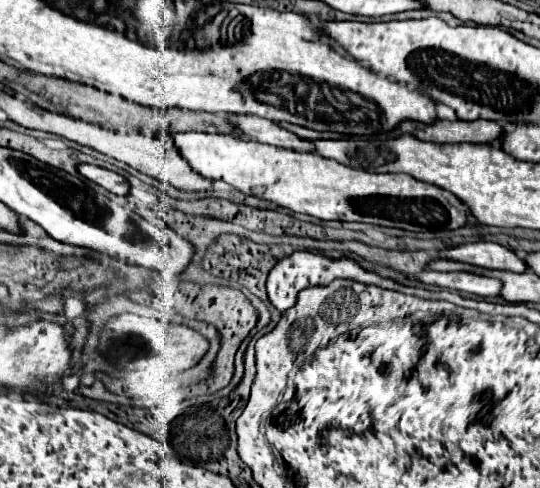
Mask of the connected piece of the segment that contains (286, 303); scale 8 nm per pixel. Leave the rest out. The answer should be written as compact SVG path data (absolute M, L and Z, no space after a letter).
M300 250L300 252L294 252L292 256L286 256L284 260L280 260L268 274L268 282L266 282L266 290L268 290L268 298L270 302L280 310L288 310L296 304L296 296L300 290L308 288L308 286L326 286L330 284L332 280L336 278L350 278L350 280L362 280L362 276L366 278L366 284L376 284L376 286L382 286L382 288L392 288L392 290L400 290L400 292L406 292L406 294L414 294L414 296L422 296L422 298L436 298L436 300L448 300L456 306L464 306L464 308L476 308L480 312L486 312L486 314L496 314L496 308L498 304L494 302L486 302L486 300L474 300L474 298L462 298L460 294L456 292L450 292L450 290L428 290L428 288L412 288L412 286L404 286L392 278L384 278L376 272L368 272L360 266L358 260L354 258L348 258L348 256L342 256L342 258L328 258L324 254L314 254L310 250Z

